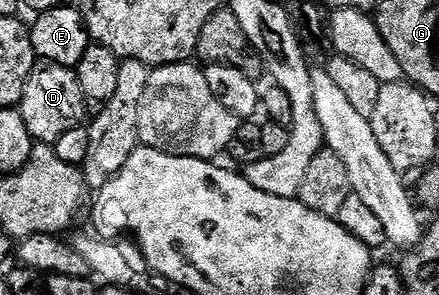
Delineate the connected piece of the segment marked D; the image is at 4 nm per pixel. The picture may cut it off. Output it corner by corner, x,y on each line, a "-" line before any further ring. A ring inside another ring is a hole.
48,60
42,61
31,72
17,107
21,118
25,118
25,126
32,140
52,146
59,141
61,134
69,134
69,130
80,127
84,123
83,115
89,111
74,71

